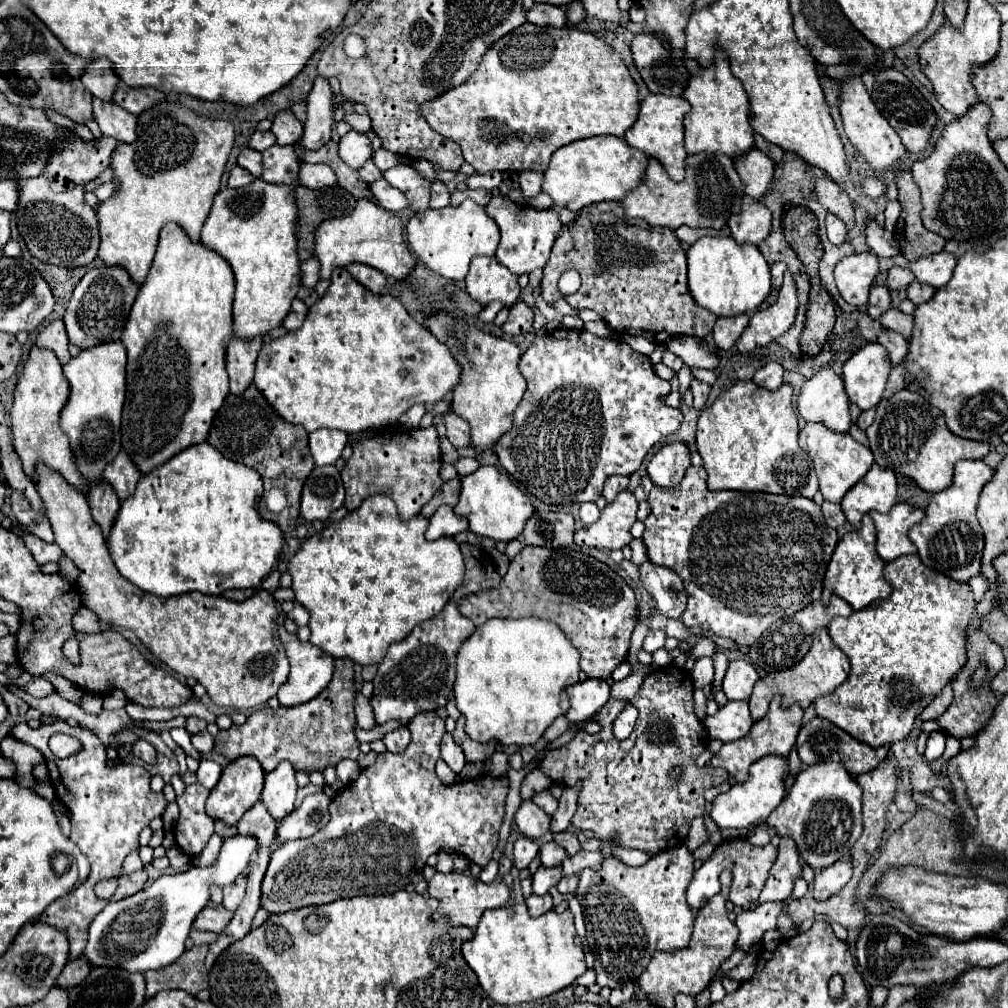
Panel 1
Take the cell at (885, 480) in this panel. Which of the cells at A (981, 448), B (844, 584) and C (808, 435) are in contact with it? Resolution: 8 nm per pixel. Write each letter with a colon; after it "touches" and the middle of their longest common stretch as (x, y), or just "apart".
A: touches (884, 468)
B: touches (860, 521)
C: touches (856, 483)

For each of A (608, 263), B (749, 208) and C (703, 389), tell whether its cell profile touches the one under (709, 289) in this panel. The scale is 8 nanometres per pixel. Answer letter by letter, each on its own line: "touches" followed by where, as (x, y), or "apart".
A: touches (690, 291)
B: touches (742, 243)
C: apart

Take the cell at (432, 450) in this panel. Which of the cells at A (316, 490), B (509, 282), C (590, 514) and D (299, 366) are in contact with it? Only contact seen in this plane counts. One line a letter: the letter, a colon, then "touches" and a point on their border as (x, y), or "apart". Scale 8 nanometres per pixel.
A: touches (343, 486)
B: apart
C: apart
D: touches (373, 428)

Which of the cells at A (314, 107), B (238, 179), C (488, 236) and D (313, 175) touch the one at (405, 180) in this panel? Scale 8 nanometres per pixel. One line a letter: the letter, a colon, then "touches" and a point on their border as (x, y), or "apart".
A: apart
B: apart
C: touches (420, 212)
D: apart

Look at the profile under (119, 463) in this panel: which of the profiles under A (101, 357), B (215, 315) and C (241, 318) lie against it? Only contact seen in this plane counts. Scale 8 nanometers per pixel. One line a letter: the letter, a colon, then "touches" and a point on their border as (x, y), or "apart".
A: touches (110, 461)
B: touches (132, 460)
C: apart

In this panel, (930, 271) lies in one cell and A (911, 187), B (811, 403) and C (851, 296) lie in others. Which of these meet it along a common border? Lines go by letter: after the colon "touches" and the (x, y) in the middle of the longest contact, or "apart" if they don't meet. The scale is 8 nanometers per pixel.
A: touches (919, 258)
B: apart
C: apart

